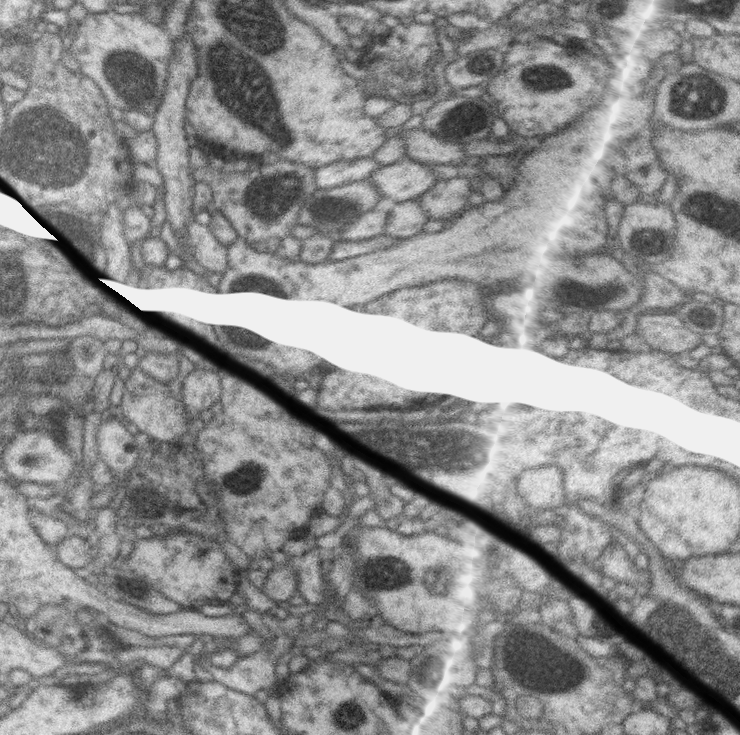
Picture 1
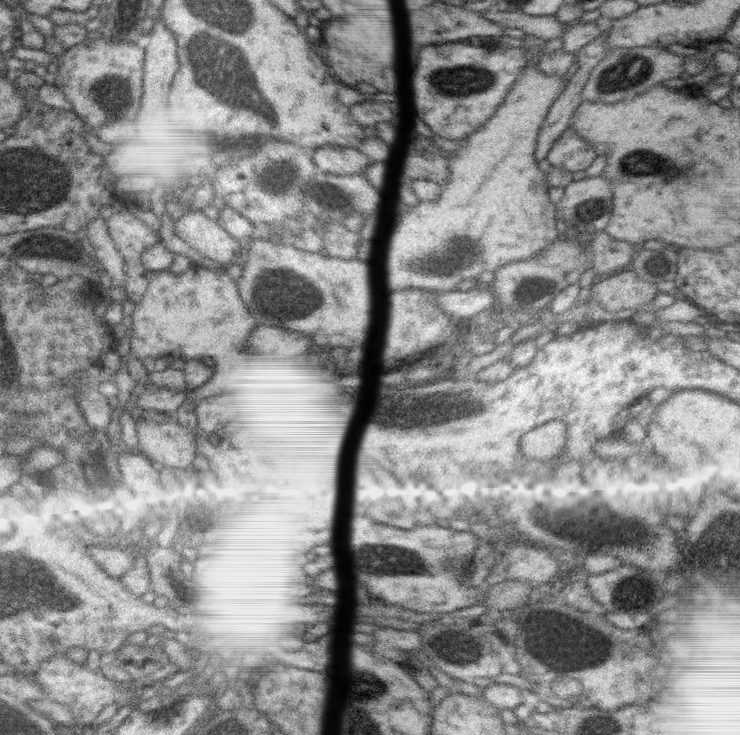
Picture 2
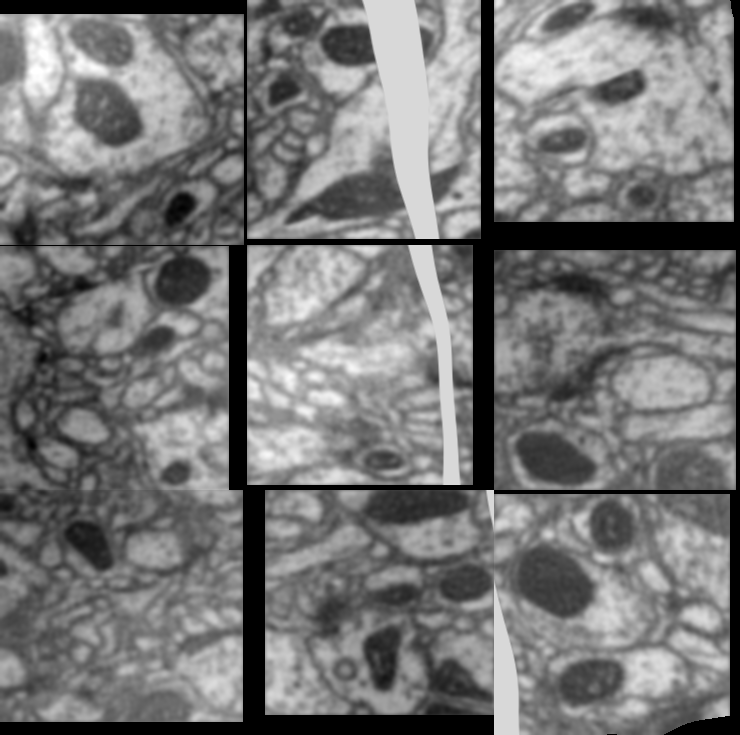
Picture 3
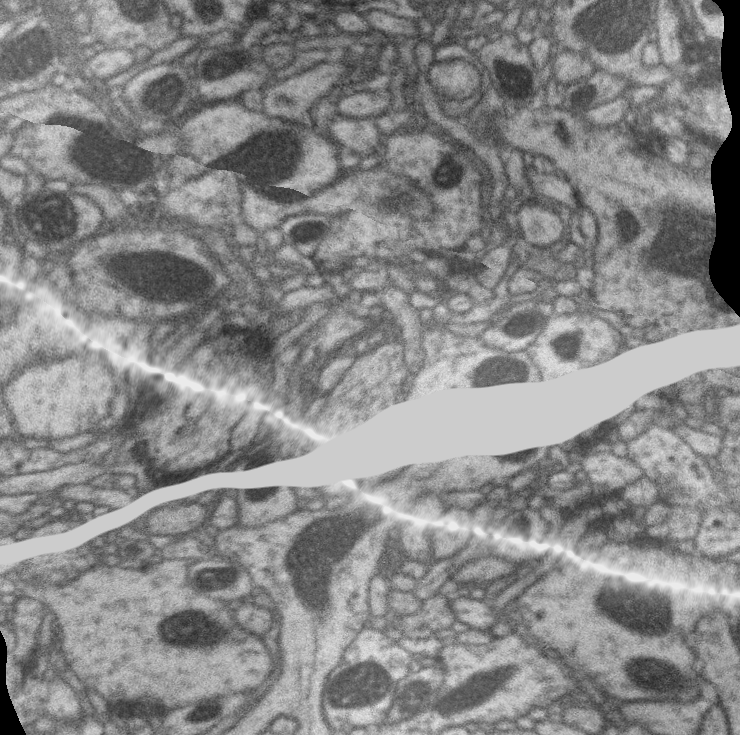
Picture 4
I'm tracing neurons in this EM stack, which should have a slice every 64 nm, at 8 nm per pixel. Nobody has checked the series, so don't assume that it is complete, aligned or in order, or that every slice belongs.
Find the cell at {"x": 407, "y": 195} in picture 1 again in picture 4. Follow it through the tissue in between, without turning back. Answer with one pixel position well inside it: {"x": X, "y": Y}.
{"x": 486, "y": 568}

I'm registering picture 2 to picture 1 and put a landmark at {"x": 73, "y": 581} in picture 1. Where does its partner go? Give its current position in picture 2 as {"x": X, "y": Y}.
{"x": 144, "y": 607}

